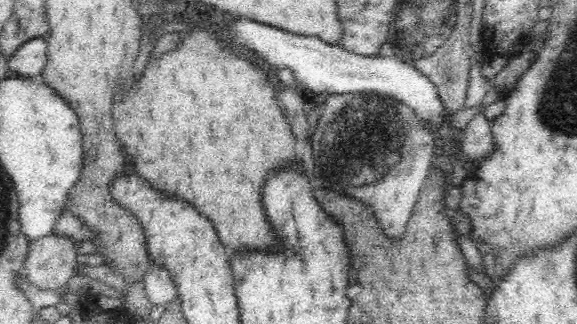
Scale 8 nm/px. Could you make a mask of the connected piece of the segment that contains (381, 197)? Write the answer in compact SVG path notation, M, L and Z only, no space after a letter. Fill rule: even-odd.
M365 93L335 94L325 101L312 135L312 156L315 187L341 192L370 207L385 235L399 239L439 153L433 135L409 106Z

